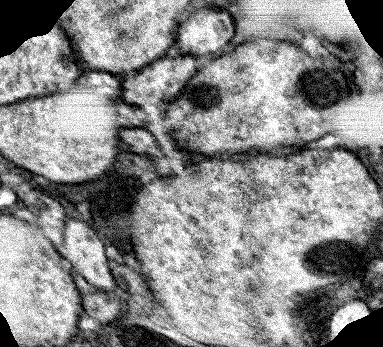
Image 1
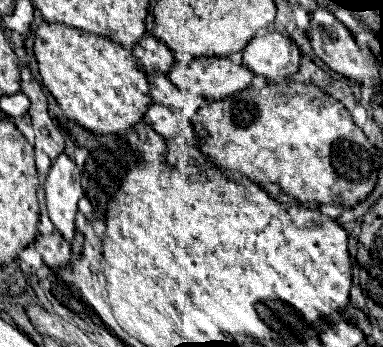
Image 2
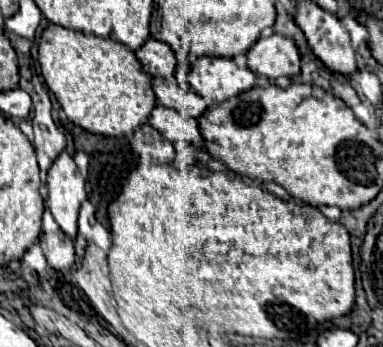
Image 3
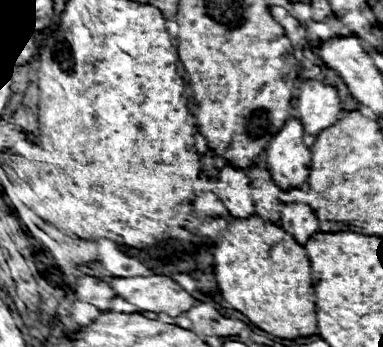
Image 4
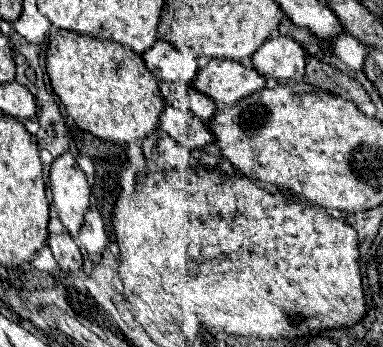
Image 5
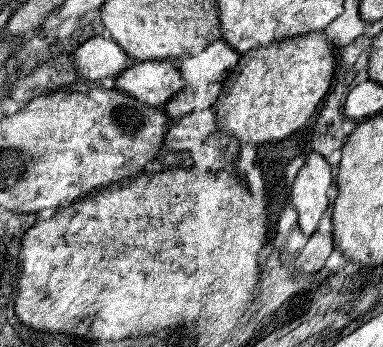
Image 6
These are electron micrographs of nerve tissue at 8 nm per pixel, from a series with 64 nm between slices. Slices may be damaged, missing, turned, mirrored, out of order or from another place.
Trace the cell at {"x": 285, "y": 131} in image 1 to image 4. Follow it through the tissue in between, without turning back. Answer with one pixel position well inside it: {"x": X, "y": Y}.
{"x": 239, "y": 61}

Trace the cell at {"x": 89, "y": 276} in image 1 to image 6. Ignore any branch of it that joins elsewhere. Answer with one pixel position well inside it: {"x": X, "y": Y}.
{"x": 307, "y": 193}

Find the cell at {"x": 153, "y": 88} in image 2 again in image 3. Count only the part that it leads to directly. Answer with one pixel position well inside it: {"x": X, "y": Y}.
{"x": 169, "y": 93}

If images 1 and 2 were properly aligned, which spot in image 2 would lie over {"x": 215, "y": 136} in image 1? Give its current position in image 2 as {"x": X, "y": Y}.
{"x": 230, "y": 152}

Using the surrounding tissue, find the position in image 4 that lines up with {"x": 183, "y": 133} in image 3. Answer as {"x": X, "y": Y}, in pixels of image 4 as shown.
{"x": 229, "y": 188}

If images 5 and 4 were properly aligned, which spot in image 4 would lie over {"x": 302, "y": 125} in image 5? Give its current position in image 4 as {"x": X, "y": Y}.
{"x": 254, "y": 71}

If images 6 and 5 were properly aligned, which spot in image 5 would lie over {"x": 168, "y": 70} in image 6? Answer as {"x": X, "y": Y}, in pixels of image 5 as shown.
{"x": 214, "y": 70}

